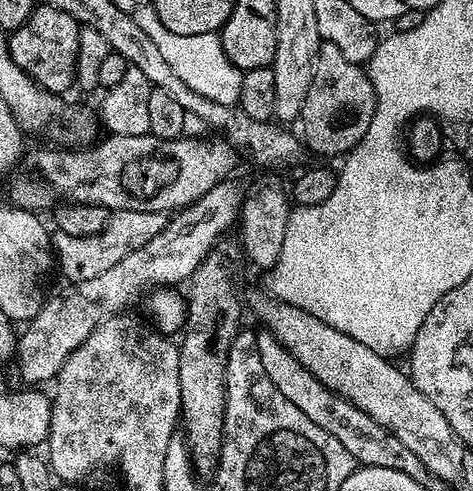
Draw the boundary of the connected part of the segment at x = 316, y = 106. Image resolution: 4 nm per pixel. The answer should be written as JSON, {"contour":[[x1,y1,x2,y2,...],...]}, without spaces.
{"contour":[[322,41,319,55,315,63,315,75,311,75,311,88,307,90,307,99,303,103,303,111,299,118,300,136,310,154,318,153,321,157,337,157,348,155,367,135,367,127,371,127,372,116,375,115,376,93,368,72,362,66,346,59,339,47,330,41]]}

